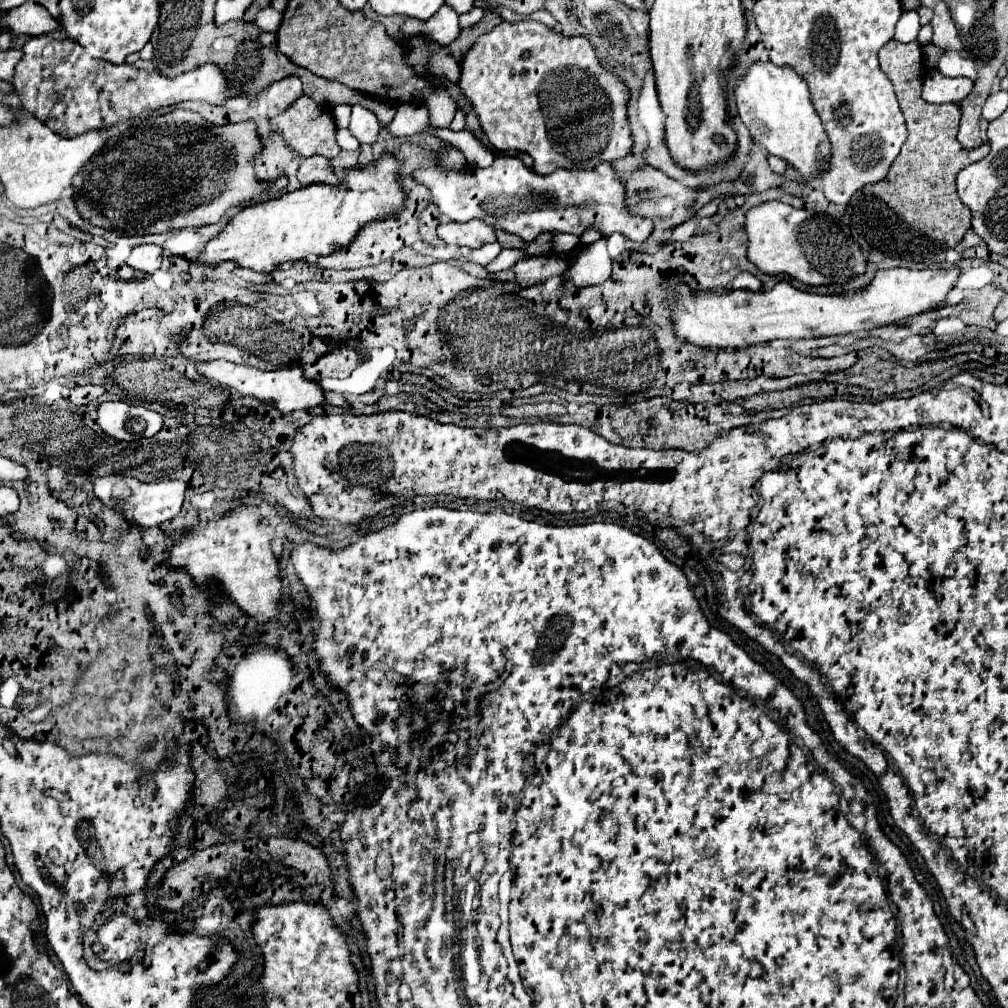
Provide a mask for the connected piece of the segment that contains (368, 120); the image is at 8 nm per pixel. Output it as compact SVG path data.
M361 105L353 107L349 131L357 137L357 141L361 141L363 145L373 145L377 141L379 129L381 129L381 125L379 125L377 117L369 109L365 109Z

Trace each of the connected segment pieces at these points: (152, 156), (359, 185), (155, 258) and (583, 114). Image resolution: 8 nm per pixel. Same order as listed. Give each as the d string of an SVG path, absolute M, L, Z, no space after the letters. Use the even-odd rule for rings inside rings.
M175 109L167 115L131 123L115 133L73 177L73 199L85 221L119 235L147 235L183 227L203 227L217 223L231 205L241 205L245 199L263 191L263 185L255 181L253 173L253 159L261 151L263 143L255 133L253 121L213 127L205 123L199 113Z
M383 155L367 167L349 169L339 187L309 185L263 203L247 205L229 219L219 235L209 239L199 253L197 263L217 265L223 261L235 261L239 267L271 273L277 265L287 261L329 255L347 245L367 221L387 217L387 213L397 215L403 209L405 197L397 183L397 173L399 161L393 155Z
M157 245L135 247L127 259L127 265L143 273L155 273L161 267L161 247Z
M525 19L525 21L519 21L519 23L503 21L493 31L481 35L473 43L473 47L467 51L465 59L461 61L461 81L459 81L459 87L461 87L461 93L473 105L475 115L477 115L477 119L481 123L481 129L483 129L485 137L489 139L489 143L497 151L523 151L523 153L529 153L533 157L533 161L535 161L535 173L539 173L539 175L549 175L551 171L555 171L559 167L561 169L591 169L591 167L597 167L597 165L601 165L605 161L621 159L621 157L629 155L631 149L633 149L633 133L631 133L629 119L627 119L627 103L629 103L629 97L631 97L629 87L621 81L621 77L617 73L607 71L599 63L595 47L591 45L591 41L587 37L565 37L565 35L555 33L547 25L531 21L531 19Z

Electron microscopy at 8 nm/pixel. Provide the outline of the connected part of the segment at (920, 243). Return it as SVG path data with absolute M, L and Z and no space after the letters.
M887 41L879 51L879 63L895 87L909 137L885 181L855 193L847 205L843 223L851 229L853 237L867 253L885 253L889 257L901 257L911 263L941 263L945 259L941 257L945 251L939 249L953 249L971 229L971 211L965 203L961 203L957 195L957 173L967 163L983 159L989 153L989 145L967 151L957 141L957 125L961 113L957 105L933 105L923 101L921 83L925 69L921 45L917 41Z

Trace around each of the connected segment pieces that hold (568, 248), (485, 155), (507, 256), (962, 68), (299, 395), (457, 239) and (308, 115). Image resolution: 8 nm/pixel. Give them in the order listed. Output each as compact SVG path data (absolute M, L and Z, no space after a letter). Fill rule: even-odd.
M554 233L552 241L553 250L558 254L571 253L580 244L580 238L573 234Z
M431 127L431 129L427 129L426 134L436 136L439 139L443 139L443 141L449 141L453 147L457 147L457 149L463 153L465 161L467 161L469 165L473 165L473 167L487 167L487 165L491 165L493 159L495 159L493 151L485 149L485 147L483 147L469 131L465 131L465 129L459 131L459 133L453 133L449 128Z
M503 249L493 261L489 261L487 265L485 265L485 271L487 273L491 273L491 275L495 275L495 273L499 273L499 271L505 271L505 269L511 269L511 265L515 265L519 259L523 259L525 255L521 253L521 251L517 251L517 249Z
M952 49L944 51L943 55L937 61L937 71L941 75L947 77L957 77L957 75L967 75L969 79L977 79L977 69L975 69L975 61L961 55L959 51Z
M223 359L209 361L205 365L197 365L197 369L209 381L215 381L227 389L233 389L243 397L257 397L257 399L277 407L281 413L291 413L295 409L311 409L311 407L325 403L325 393L323 393L321 385L307 379L303 375L303 369L287 367L287 369L279 369L279 371L261 371L261 369L255 369L249 365L235 365L235 363L223 361Z
M469 221L469 223L441 223L437 227L439 239L453 245L465 245L465 247L481 247L485 243L497 241L495 229L489 225L483 225L483 221Z
M301 93L281 115L273 117L269 121L273 133L281 133L285 143L293 147L299 157L313 157L313 155L323 155L323 157L337 157L341 153L341 147L337 143L337 127L331 115L331 107L327 105L317 105L309 95Z

